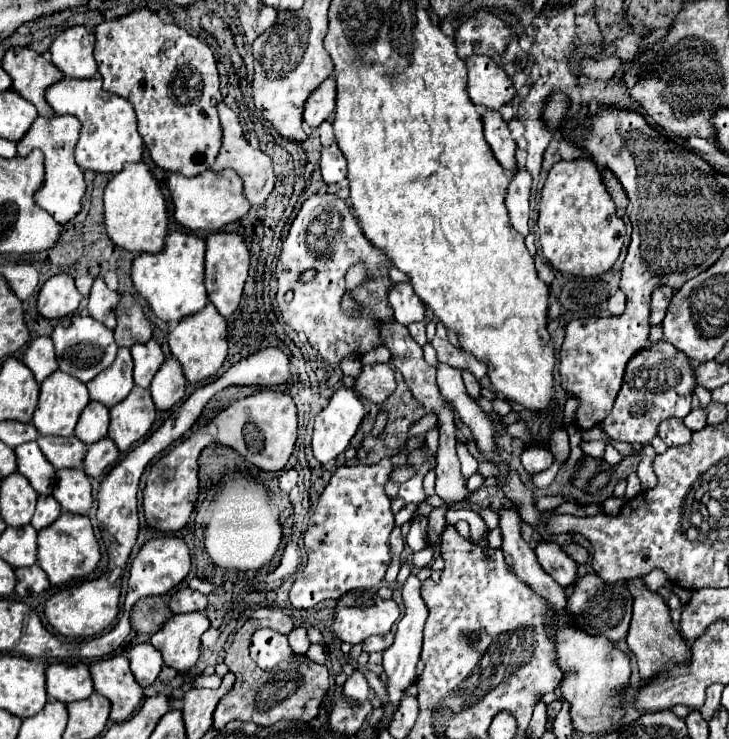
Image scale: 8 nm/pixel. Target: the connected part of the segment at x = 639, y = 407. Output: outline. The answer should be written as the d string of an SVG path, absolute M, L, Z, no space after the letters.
M661 340L647 350L641 350L625 370L625 382L617 394L613 410L601 422L601 430L615 440L625 440L633 446L651 444L659 424L667 418L683 420L691 412L691 394L695 388L691 360L685 358L669 342Z

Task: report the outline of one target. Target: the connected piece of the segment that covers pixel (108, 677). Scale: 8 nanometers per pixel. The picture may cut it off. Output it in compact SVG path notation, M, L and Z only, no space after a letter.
M111 656L97 660L89 666L95 692L103 694L111 702L111 720L127 720L143 698L143 688L137 684L129 670L125 656Z

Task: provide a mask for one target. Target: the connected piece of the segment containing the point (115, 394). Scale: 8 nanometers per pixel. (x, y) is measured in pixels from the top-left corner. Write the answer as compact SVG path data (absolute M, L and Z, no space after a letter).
M119 348L113 364L87 382L91 400L101 402L107 408L119 404L133 386L133 360L129 348Z

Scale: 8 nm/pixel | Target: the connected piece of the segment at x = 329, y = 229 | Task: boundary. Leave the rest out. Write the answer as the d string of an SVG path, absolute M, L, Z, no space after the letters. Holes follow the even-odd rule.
M313 194L303 202L297 218L293 220L275 268L281 316L295 332L305 332L309 344L317 348L323 360L333 368L337 368L347 356L365 356L367 352L383 346L383 338L379 336L381 326L395 322L393 308L387 299L389 290L393 288L389 268L391 258L365 238L345 200L337 194ZM355 264L363 264L369 278L351 292L355 300L361 300L361 310L355 316L347 316L339 308L339 300L345 294L345 274ZM305 270L315 270L315 278L313 282L301 284L299 278Z

